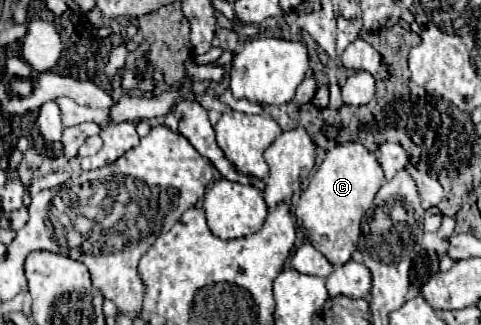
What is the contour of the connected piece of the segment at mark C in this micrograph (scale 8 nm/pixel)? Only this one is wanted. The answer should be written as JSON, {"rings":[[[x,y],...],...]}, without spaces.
{"rings":[[[348,143],[336,145],[326,151],[322,165],[316,169],[308,187],[302,191],[300,203],[294,213],[302,221],[304,237],[334,267],[344,265],[358,247],[360,221],[384,181],[384,171],[380,169],[376,155],[360,143]]]}

